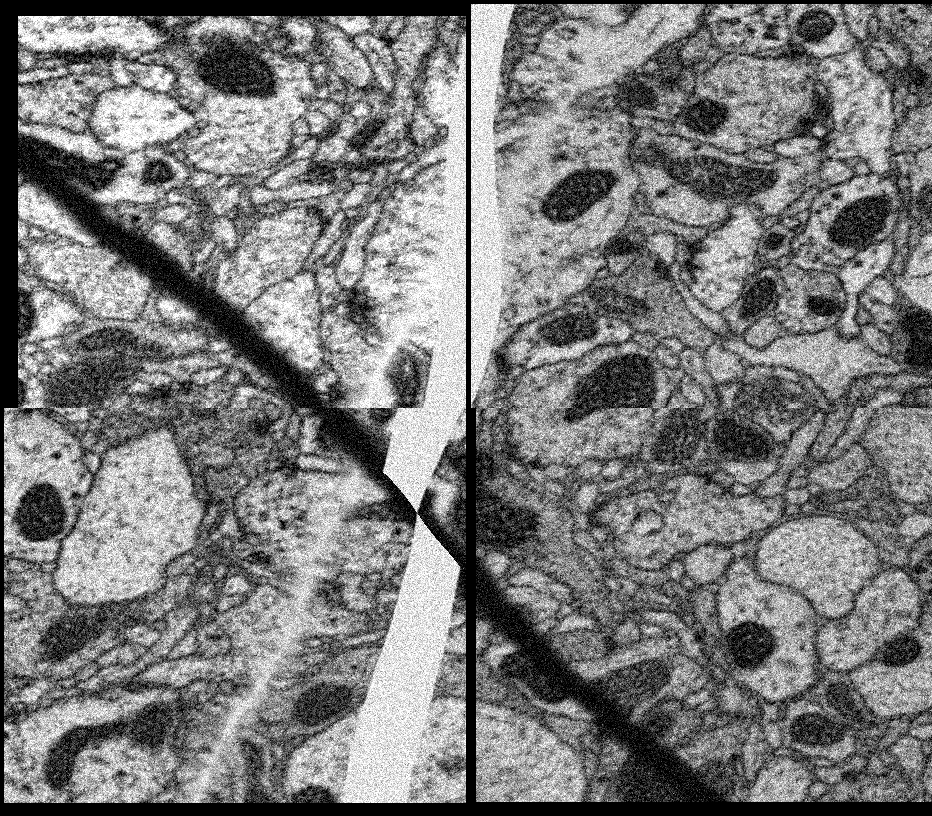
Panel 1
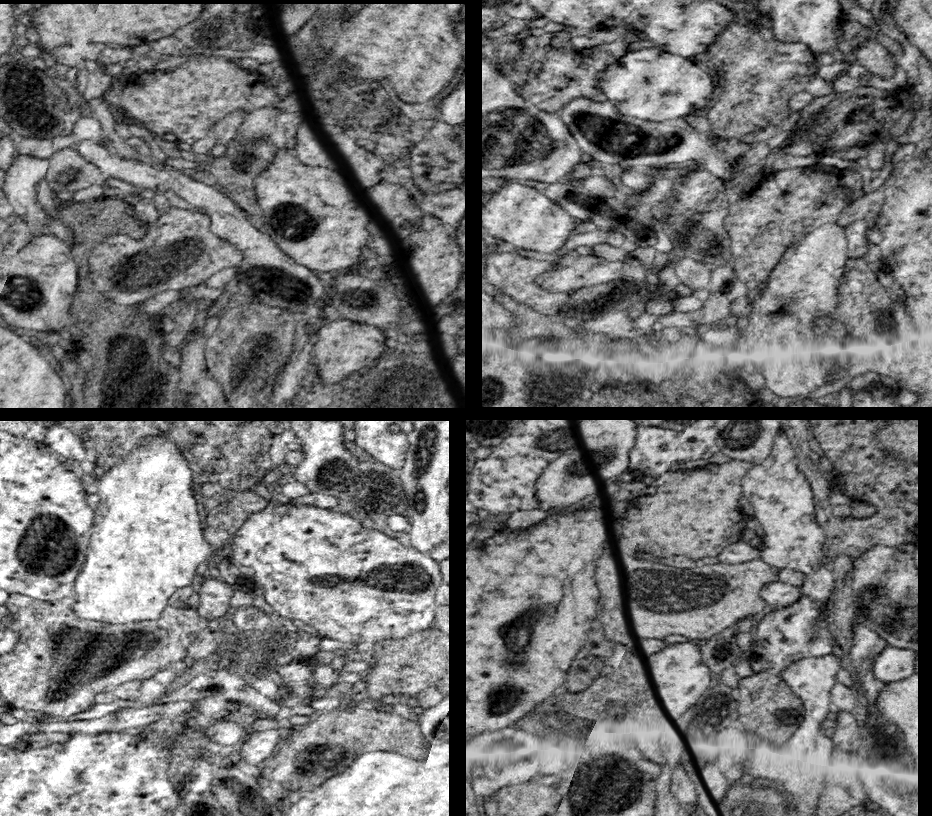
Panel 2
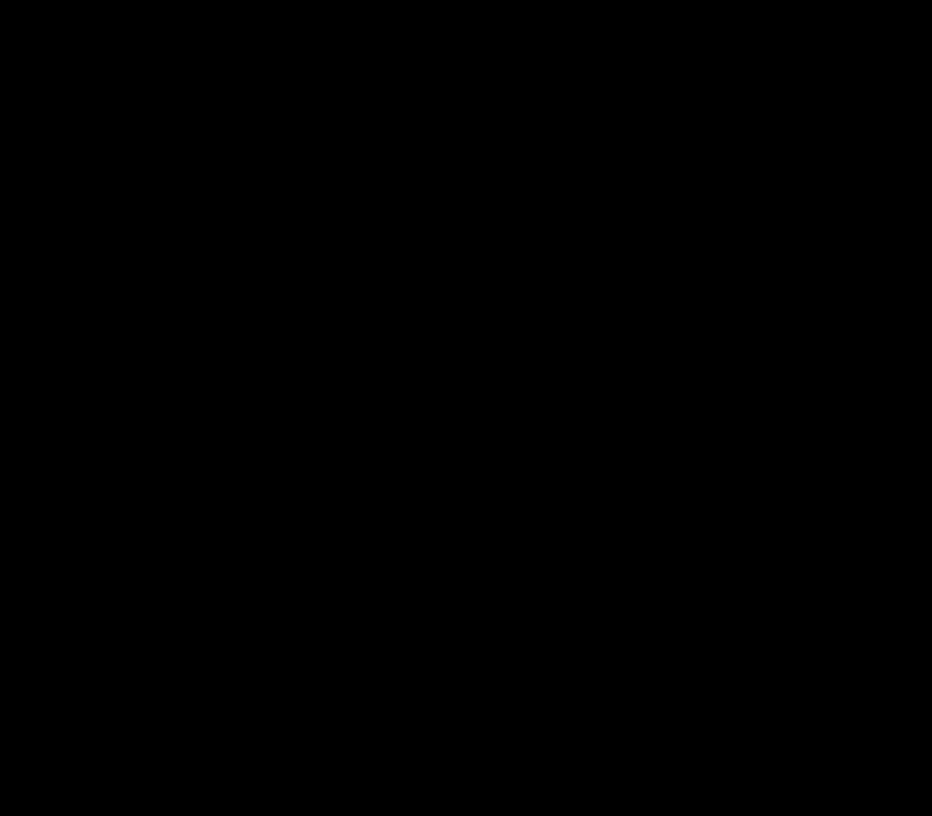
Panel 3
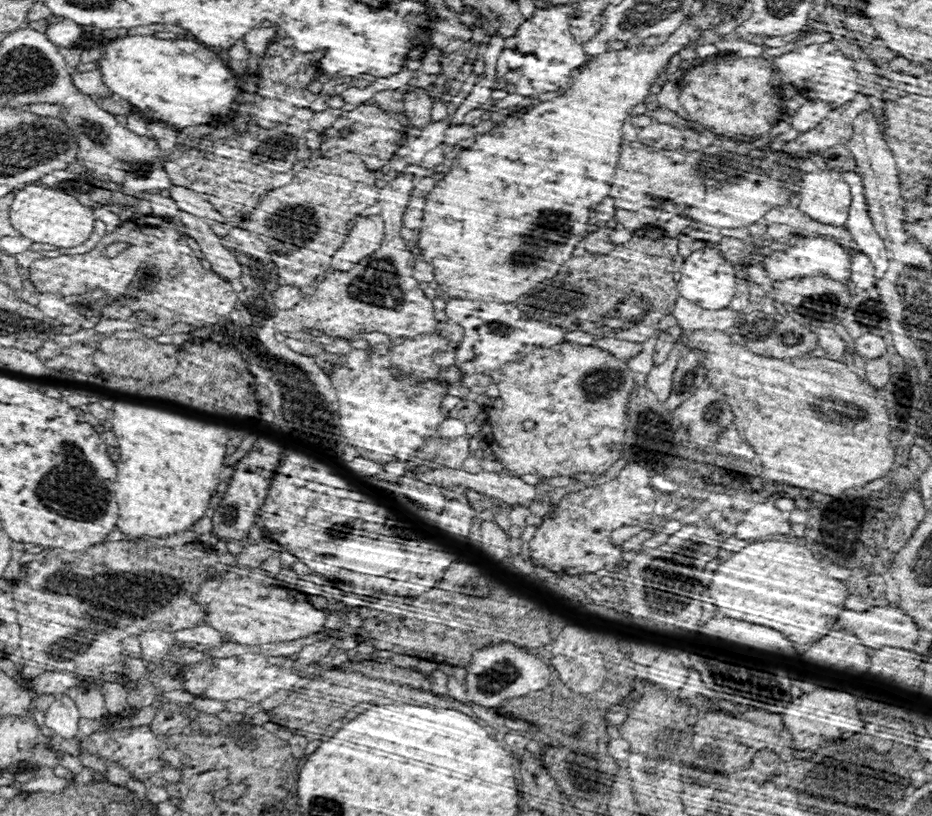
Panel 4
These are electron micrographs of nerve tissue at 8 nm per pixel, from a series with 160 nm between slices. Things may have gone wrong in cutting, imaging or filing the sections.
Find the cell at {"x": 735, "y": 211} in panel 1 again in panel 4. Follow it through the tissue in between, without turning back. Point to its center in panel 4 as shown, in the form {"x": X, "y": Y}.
{"x": 706, "y": 279}

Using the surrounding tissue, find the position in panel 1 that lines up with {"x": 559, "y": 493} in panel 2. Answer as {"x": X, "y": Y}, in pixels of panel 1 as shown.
{"x": 609, "y": 67}

